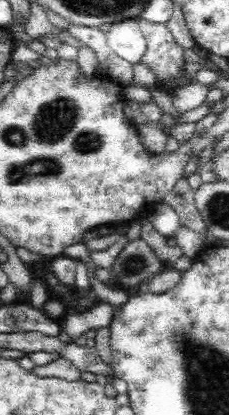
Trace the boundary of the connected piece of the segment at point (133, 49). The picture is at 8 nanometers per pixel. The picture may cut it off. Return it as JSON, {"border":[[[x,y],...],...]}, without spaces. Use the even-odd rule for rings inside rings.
{"border":[[[136,18],[112,24],[106,42],[119,57],[133,65],[141,62],[146,52],[146,39]]]}

